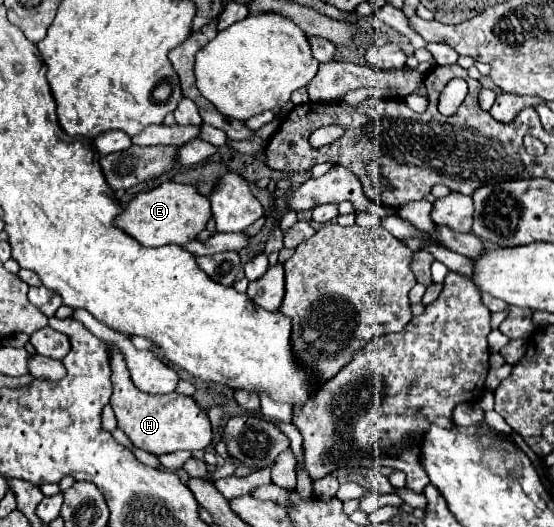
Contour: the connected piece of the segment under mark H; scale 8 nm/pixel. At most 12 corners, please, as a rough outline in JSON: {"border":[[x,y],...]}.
{"border":[[113,342],[111,406],[135,448],[159,456],[211,444],[191,396],[141,392]]}

